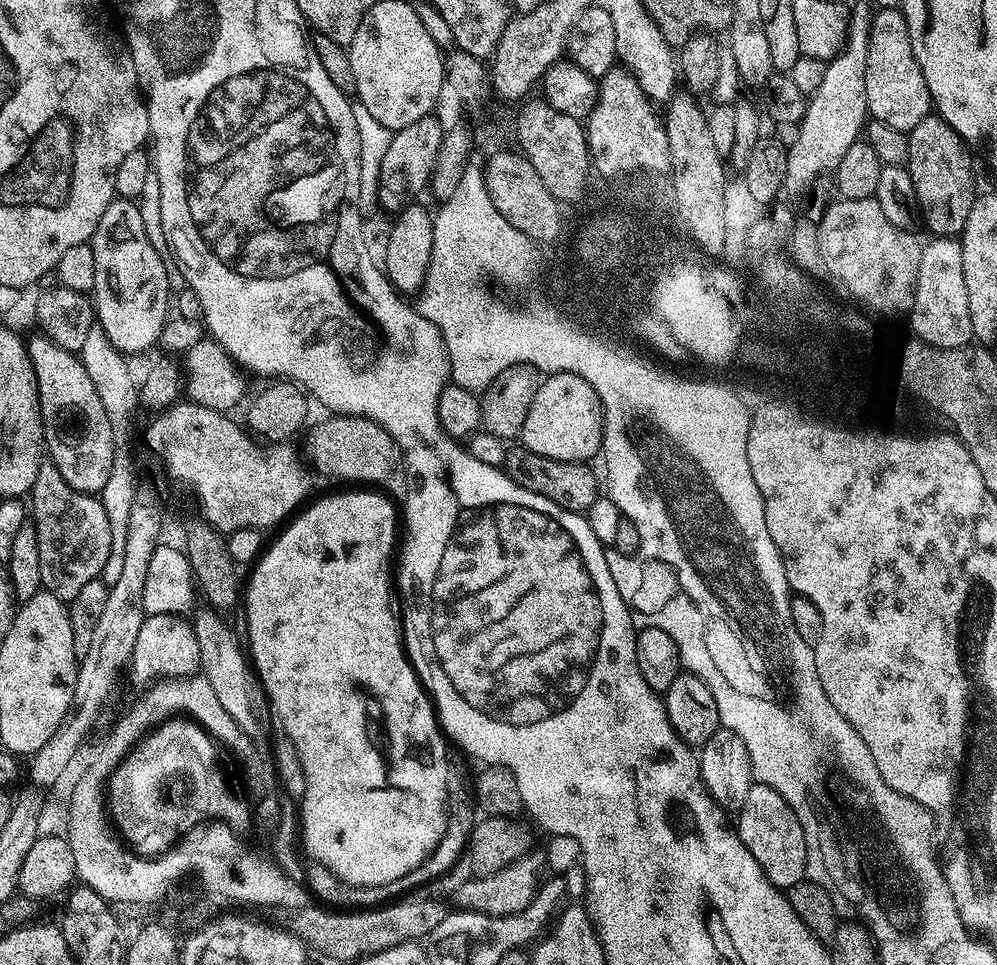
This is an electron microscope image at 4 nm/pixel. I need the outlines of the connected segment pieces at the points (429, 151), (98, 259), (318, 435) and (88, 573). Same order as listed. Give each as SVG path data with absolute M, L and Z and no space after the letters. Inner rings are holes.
M435 115L422 118L418 122L410 122L410 126L397 128L392 133L392 141L383 155L380 168L377 194L381 209L399 213L417 199L416 196L428 187L428 180L434 170L434 158L438 158L438 150L442 146L444 130L436 120Z
M113 199L106 213L102 214L90 243L94 250L95 270L92 301L97 323L103 326L106 338L125 354L144 352L159 345L170 316L172 289L159 247L146 234L139 205Z
M332 414L329 420L320 420L308 432L308 456L311 467L332 480L353 480L356 486L372 486L375 480L384 480L398 464L398 449L390 434L367 416Z
M50 462L41 464L38 478L34 478L30 493L30 523L38 538L38 563L42 570L43 591L54 594L54 598L59 600L71 602L78 598L86 582L103 577L106 558L110 558L110 518L106 518L102 502L93 493L79 492L70 486L70 482L66 482L66 478L62 478L58 472L58 466Z

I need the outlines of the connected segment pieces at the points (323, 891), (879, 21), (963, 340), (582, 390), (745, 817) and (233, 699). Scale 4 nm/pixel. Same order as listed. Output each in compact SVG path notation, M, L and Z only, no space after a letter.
M460 808L448 821L448 827L444 829L444 836L437 846L424 861L418 865L413 871L406 876L402 876L394 882L386 882L380 886L366 886L365 888L354 888L351 884L345 884L340 880L331 869L324 864L315 862L309 863L308 880L306 879L306 887L313 897L316 896L321 905L331 906L336 910L367 910L377 907L381 904L389 903L397 898L403 897L405 894L412 892L413 889L421 884L432 881L436 877L440 877L444 873L451 871L456 862L462 856L468 843L470 835L470 823L467 820L468 812L464 808Z
M899 8L873 11L870 46L866 50L866 102L871 119L906 133L912 132L933 111L926 78L922 78L918 58L914 58L914 46L910 46L910 26L906 26Z
M935 237L921 247L914 306L908 319L919 339L939 348L962 348L973 341L973 322L962 274L962 250L955 237Z
M573 372L545 375L534 402L530 402L530 414L526 414L519 439L523 447L546 458L588 462L591 456L599 457L604 446L604 407L594 386Z
M756 782L753 783L749 794L746 795L745 804L739 808L740 821L734 824L740 833L740 841L754 856L754 862L762 866L773 886L787 890L799 880L805 879L808 867L806 866L806 834L802 834L802 822L794 814L792 807L770 786Z
M204 606L201 612L195 613L196 620L191 623L194 634L198 638L198 654L200 655L200 672L204 680L210 682L214 695L218 698L218 703L226 709L226 714L234 718L240 729L248 736L259 738L271 730L273 721L270 719L270 705L268 696L264 692L264 687L260 684L260 677L256 675L245 649L242 647L242 640L235 636L230 629L224 625L225 620L218 612Z

